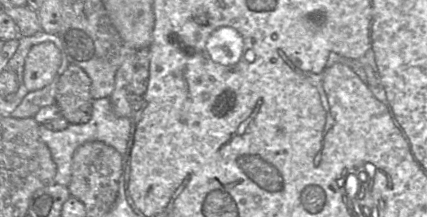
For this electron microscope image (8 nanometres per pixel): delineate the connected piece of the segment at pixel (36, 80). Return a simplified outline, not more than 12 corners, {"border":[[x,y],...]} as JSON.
{"border":[[50,41],[29,50],[23,72],[28,91],[49,85],[61,64]]}

